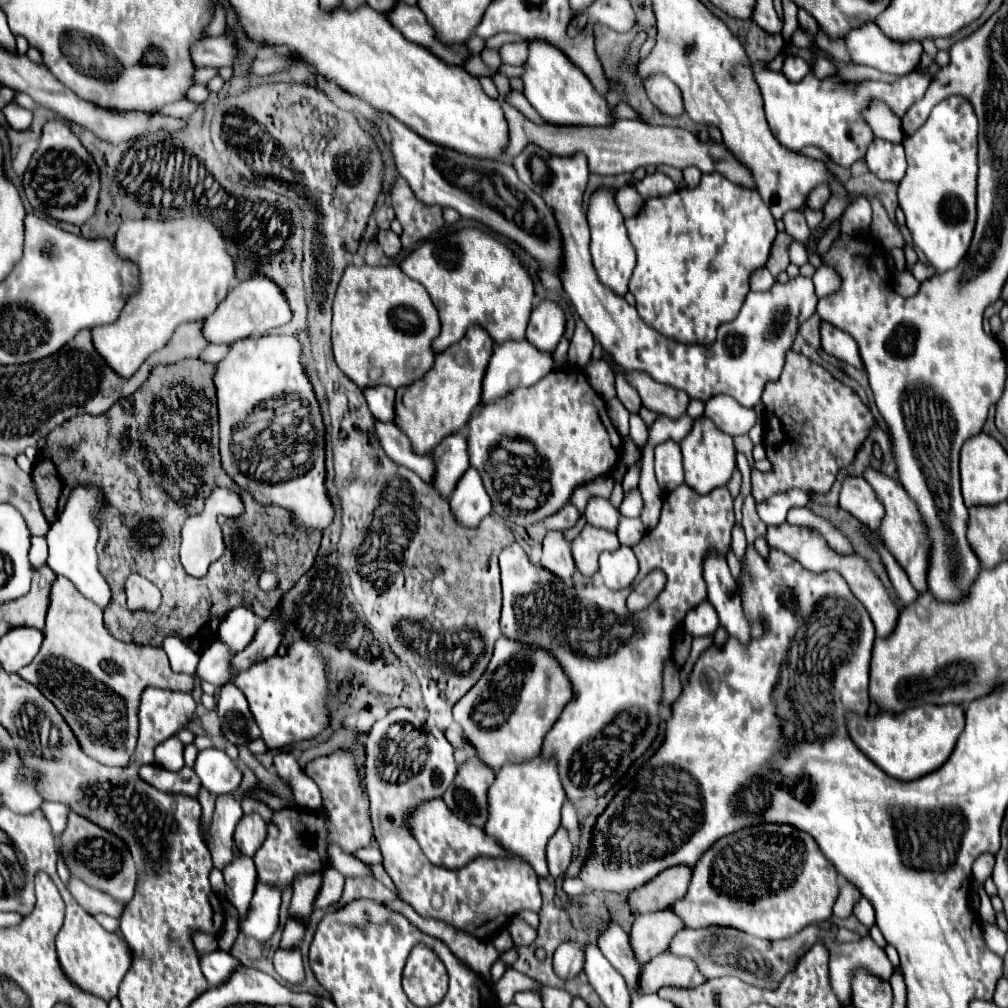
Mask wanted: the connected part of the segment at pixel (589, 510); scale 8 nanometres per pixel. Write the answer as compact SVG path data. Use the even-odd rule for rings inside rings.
M592 496L584 514L586 514L588 524L592 524L592 526L608 528L608 530L616 530L616 526L618 526L618 510L612 506L612 502L608 498Z

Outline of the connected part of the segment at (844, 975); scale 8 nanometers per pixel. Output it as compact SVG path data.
M862 936L858 942L844 942L844 944L838 944L834 940L828 940L828 942L830 942L828 952L830 952L831 987L836 998L842 1002L842 1006L851 1004L850 972L852 968L864 966L870 972L876 972L876 976L884 980L890 978L892 962L870 936Z

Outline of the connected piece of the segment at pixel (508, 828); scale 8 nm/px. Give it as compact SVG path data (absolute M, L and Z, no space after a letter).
M536 756L532 762L522 762L522 764L506 764L504 768L500 768L496 772L496 780L494 784L488 788L488 818L484 824L484 832L486 836L494 838L508 854L518 856L522 860L526 860L538 876L546 876L548 874L548 862L546 862L546 844L550 840L550 836L556 832L556 828L560 826L560 808L564 804L566 796L558 778L558 770L556 770L556 760L544 760L542 756Z

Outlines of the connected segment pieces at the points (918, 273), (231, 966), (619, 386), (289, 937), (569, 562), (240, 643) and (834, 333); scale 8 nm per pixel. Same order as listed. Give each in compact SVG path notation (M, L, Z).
M916 262L914 266L910 266L910 272L918 280L926 280L926 278L934 276L934 268L930 264L924 264L924 262Z
M216 950L200 956L200 966L208 984L218 986L218 984L224 984L232 976L232 972L236 972L242 966L242 962L234 958L230 952Z
M616 372L616 392L618 392L618 400L630 410L630 412L638 412L642 402L638 392L624 380L624 376L620 376L620 372Z
M290 916L286 926L284 926L284 934L282 934L282 942L280 942L280 948L290 948L290 946L296 946L302 936L304 936L304 924L300 918L294 918Z
M550 530L546 534L540 564L544 568L548 568L550 572L554 572L556 576L560 576L562 580L572 578L572 574L576 570L576 564L574 564L574 558L572 558L570 542L564 538L564 532Z
M240 606L230 610L228 616L222 620L218 640L228 646L230 654L236 654L236 652L242 652L252 642L256 628L258 628L256 614Z
M822 320L820 322L820 338L822 338L824 352L828 352L828 354L836 356L838 360L848 362L856 368L862 368L862 360L858 356L858 346L848 332L844 332L844 330L832 326L830 322Z

